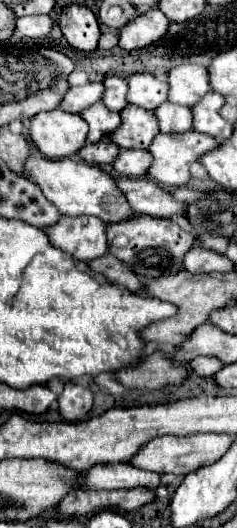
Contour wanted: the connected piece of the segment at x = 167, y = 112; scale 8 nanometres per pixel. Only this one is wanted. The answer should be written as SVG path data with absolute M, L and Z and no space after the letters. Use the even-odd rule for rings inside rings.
M164 103L152 113L156 113L160 133L182 133L182 131L188 131L192 125L190 107L184 107L184 105Z

